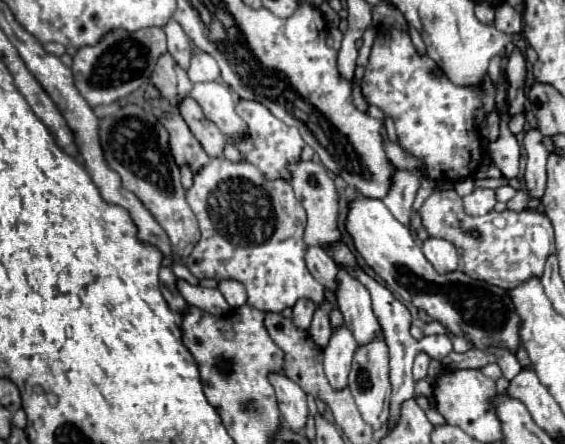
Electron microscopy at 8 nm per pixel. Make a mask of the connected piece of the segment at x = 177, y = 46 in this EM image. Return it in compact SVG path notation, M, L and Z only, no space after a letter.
M169 20L165 26L163 26L165 34L167 34L167 48L169 48L169 54L175 58L175 62L187 70L189 66L189 60L191 60L191 42L187 38L187 34L183 32L183 28L175 22L175 20Z

